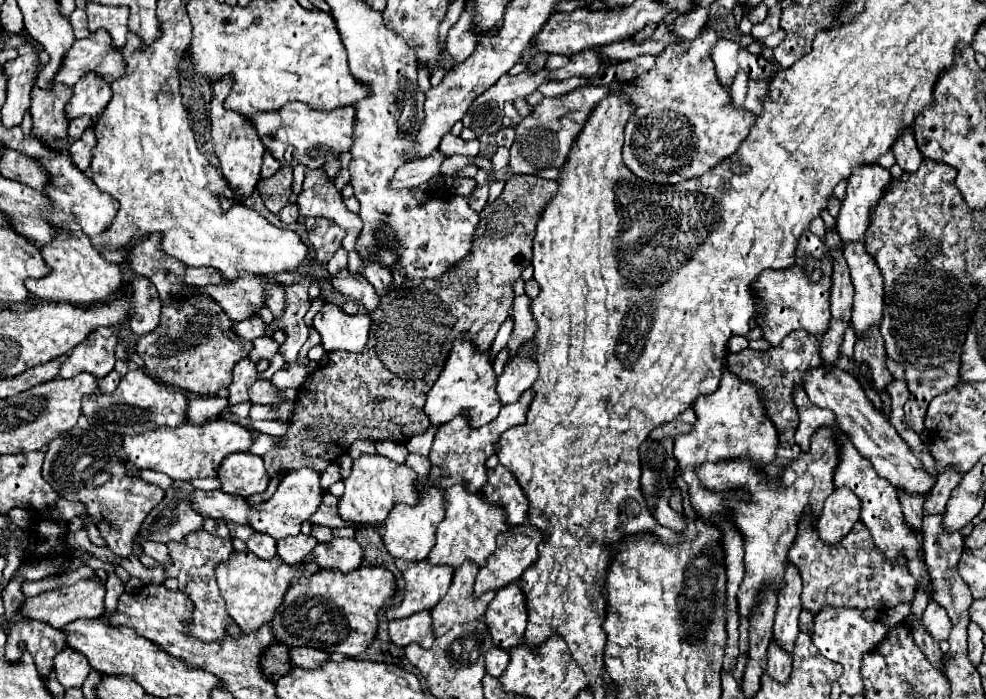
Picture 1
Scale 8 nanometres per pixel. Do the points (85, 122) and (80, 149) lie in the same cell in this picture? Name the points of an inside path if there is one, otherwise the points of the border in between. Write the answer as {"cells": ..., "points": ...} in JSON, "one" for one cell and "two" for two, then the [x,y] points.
{"cells":"two","points":[[71,141],[79,140],[79,138],[81,138],[81,136],[89,128],[93,127]]}

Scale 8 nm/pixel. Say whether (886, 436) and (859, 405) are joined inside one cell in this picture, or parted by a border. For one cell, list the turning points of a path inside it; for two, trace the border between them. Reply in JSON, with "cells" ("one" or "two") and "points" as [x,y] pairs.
{"cells":"one","points":[[876,424]]}

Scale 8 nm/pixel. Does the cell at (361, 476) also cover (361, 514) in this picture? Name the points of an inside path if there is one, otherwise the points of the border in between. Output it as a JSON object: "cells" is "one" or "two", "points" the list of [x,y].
{"cells":"one","points":[[364,514]]}

